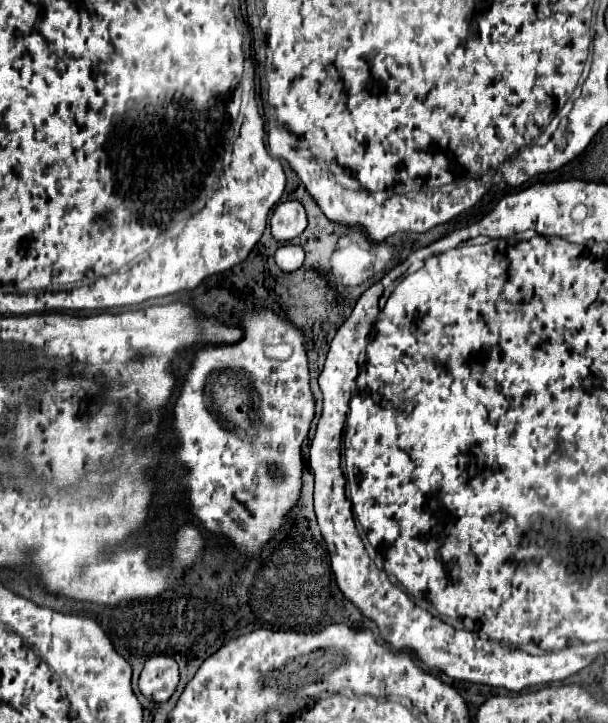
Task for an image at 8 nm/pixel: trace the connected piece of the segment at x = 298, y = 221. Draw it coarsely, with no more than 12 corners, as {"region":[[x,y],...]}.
{"region":[[281,202],[271,216],[271,234],[289,242],[307,228],[301,202]]}

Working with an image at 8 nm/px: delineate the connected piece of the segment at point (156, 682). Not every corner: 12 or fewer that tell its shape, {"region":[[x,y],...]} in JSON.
{"region":[[151,656],[139,690],[153,702],[167,702],[179,682],[171,656]]}

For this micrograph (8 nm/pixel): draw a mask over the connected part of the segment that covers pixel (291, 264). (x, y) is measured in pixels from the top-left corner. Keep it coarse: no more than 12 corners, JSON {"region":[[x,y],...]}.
{"region":[[295,244],[279,246],[275,262],[283,272],[299,270],[305,258]]}

